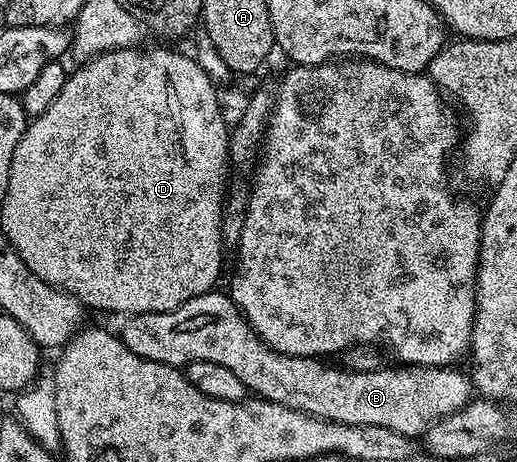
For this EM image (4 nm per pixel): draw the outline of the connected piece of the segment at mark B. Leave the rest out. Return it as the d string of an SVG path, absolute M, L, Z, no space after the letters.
M209 292L207 294L200 294L197 298L191 298L186 304L182 304L177 310L170 312L158 312L157 314L134 314L127 319L128 322L121 330L118 330L118 336L126 344L126 348L130 348L130 352L134 352L134 356L142 356L146 360L154 360L158 364L166 364L167 366L175 366L177 368L187 368L194 360L210 360L214 364L222 364L222 368L230 368L230 372L234 372L234 376L238 376L238 380L242 380L242 384L246 387L255 397L265 398L274 404L282 404L286 408L294 408L300 410L304 414L309 414L315 418L325 418L327 422L337 422L338 424L378 424L378 428L390 428L399 434L405 434L407 438L415 439L417 436L423 435L429 428L431 428L439 418L450 416L454 412L458 412L468 402L473 401L474 387L470 381L469 375L460 371L460 368L453 368L451 366L408 366L407 368L400 368L404 370L387 370L381 368L376 371L358 372L347 371L339 368L337 365L327 366L327 361L321 360L319 357L315 358L299 358L293 354L280 354L274 348L266 345L258 335L250 328L250 324L244 319L243 314L237 306L232 303L231 297L227 293L216 294L217 292Z

